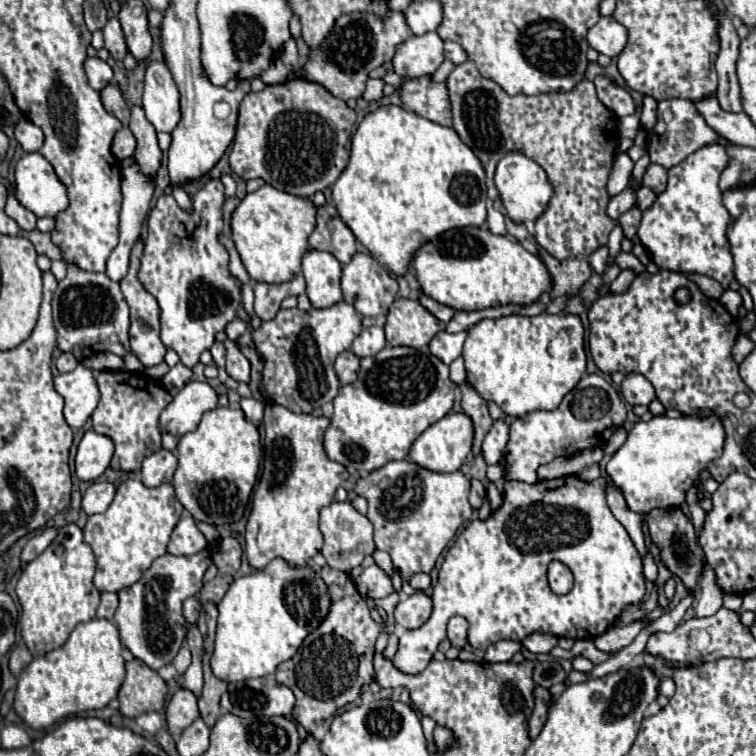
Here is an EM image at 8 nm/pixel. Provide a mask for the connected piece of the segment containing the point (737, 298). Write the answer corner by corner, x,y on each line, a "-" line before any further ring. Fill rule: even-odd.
727,289
727,291
721,295
719,301
725,305
725,309
727,309
733,317
737,317
737,309
739,309
739,305
741,305
741,295
739,295
737,291

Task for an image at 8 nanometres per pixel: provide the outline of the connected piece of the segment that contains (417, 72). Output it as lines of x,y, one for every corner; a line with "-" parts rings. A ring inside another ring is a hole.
435,31
421,37
411,35
397,47
397,53
393,57
393,71
403,79
425,77
433,75
443,59
443,41

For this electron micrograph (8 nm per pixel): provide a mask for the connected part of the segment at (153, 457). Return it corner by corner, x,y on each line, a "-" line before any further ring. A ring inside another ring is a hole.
159,449
159,451
151,453
143,461
141,481
147,487
157,487
161,483
169,483
173,479
175,469
177,469
177,457
175,457
175,453
167,451
167,449

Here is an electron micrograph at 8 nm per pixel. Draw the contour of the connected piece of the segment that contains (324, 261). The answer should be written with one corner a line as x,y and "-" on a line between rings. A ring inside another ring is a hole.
309,249
303,257
303,275
307,281
307,297
313,307
331,307
343,299
339,287
341,263
335,255

